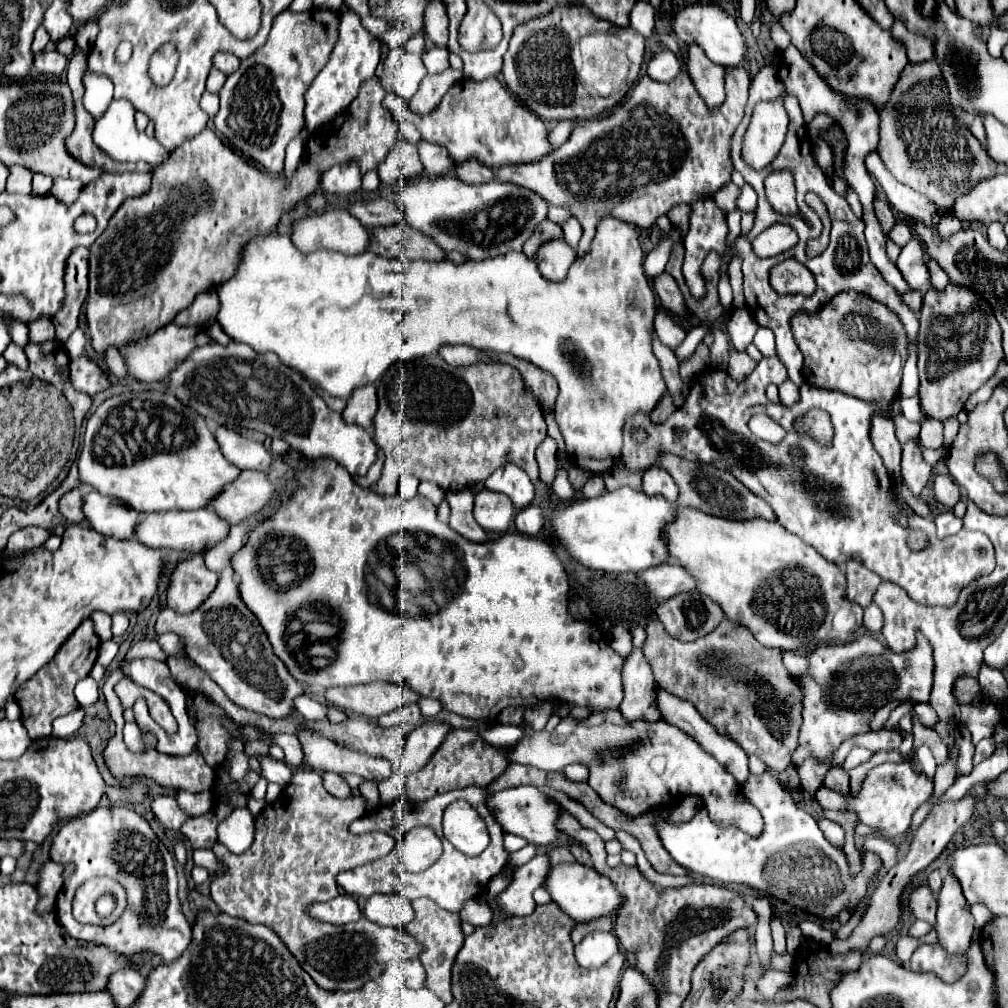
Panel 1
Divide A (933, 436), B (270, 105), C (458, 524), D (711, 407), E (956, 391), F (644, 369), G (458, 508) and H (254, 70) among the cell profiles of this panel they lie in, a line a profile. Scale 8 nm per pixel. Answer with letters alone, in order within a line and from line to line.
A
B H
C G
D
E
F

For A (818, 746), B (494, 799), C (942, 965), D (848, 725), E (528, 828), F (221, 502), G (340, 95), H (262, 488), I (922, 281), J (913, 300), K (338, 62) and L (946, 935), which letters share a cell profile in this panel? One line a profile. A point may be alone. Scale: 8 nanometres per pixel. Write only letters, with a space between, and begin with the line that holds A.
A D
B E
C
F H
G K
I
J
L

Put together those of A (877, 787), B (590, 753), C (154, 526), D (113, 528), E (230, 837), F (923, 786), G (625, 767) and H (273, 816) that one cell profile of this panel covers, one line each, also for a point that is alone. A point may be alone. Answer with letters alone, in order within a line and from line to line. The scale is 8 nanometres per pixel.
A F
B G
C
D
E
H

